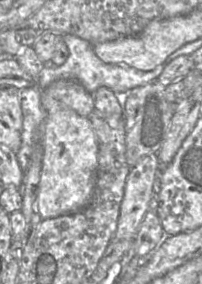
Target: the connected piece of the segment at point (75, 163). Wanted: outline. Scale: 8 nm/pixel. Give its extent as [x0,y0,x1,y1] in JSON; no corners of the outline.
[38,104,98,218]

